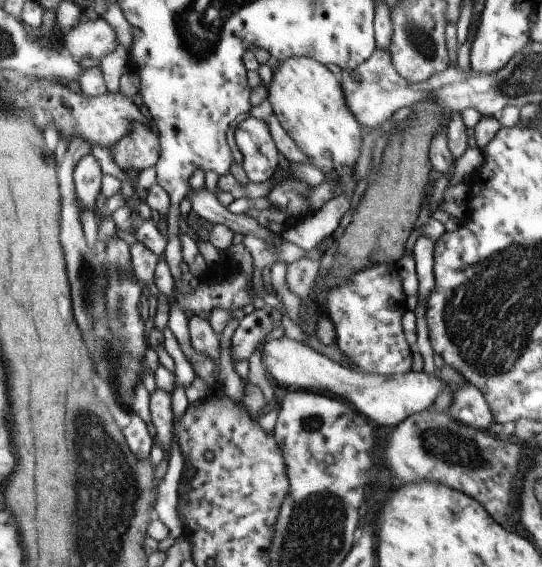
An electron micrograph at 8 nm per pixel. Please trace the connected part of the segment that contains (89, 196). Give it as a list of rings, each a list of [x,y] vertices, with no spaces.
[[[92,153],[81,159],[75,168],[74,180],[78,199],[90,210],[94,209],[97,198],[101,194],[103,175],[101,164]]]

